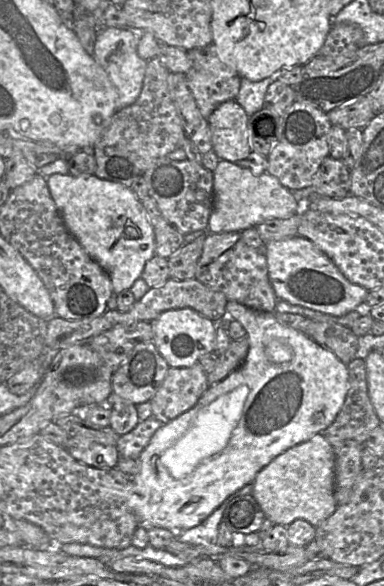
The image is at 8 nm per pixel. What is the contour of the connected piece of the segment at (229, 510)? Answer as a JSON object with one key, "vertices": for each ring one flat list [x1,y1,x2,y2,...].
{"vertices":[[250,494,229,500,223,513,223,522,230,531,244,535,258,532,265,518,258,502]]}

